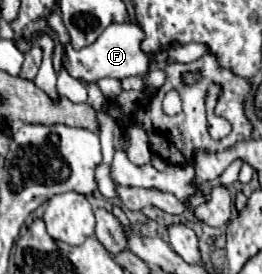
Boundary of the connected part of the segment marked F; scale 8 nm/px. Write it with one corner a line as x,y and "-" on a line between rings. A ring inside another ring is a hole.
112,23
92,45
82,47
82,49
74,49
72,43
68,43
64,47
64,55
62,55
62,65
66,67
66,71
78,79
80,83
86,85
88,89
88,103
96,109
96,111
106,111
108,109
108,101
102,95
98,81
104,77
114,77
114,79
126,79
126,77
134,77
134,75
146,75
148,73
148,65
152,61
166,61
166,49
154,55
146,55
140,49
140,41
142,41
144,33
138,25
134,23

